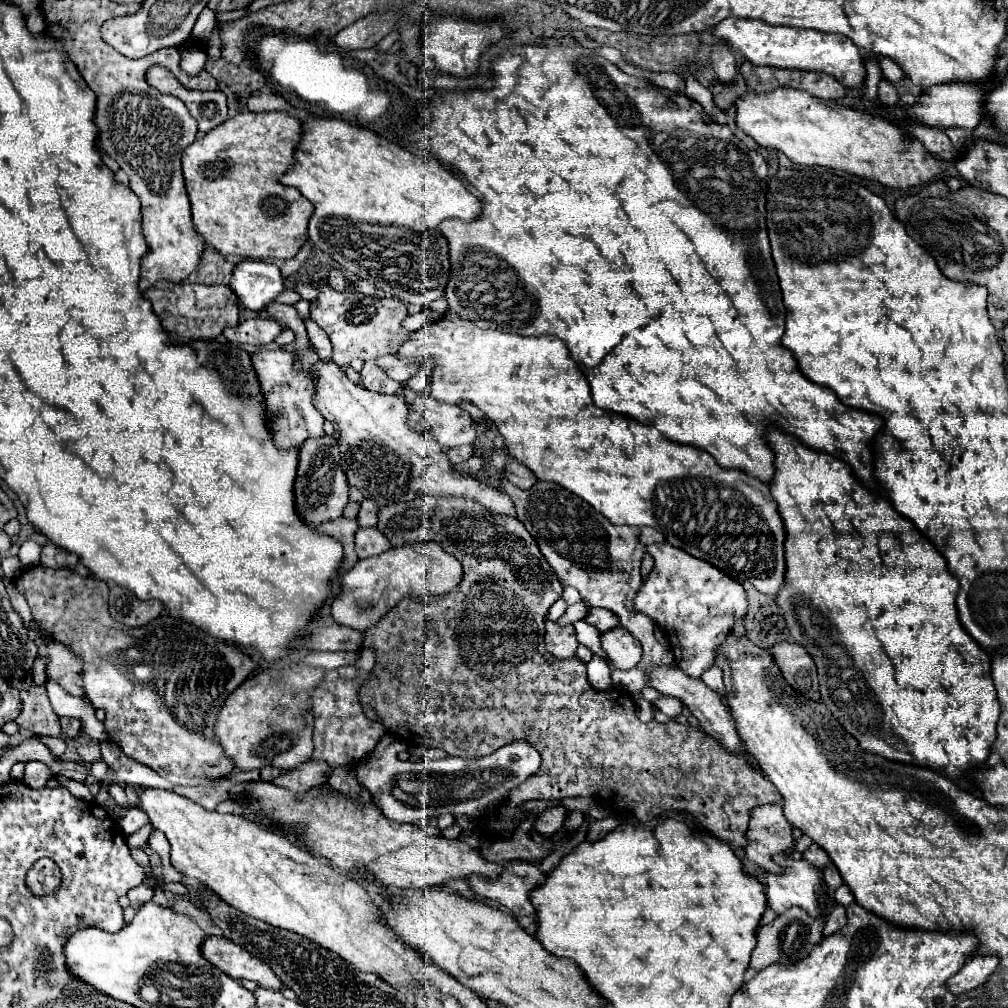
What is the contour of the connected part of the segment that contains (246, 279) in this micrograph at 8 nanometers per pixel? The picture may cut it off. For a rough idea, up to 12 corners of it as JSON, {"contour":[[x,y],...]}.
{"contour":[[240,262],[230,288],[248,310],[264,310],[286,290],[280,268]]}

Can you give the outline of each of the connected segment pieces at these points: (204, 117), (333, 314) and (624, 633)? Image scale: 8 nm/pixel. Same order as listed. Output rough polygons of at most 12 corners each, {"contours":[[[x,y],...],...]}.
{"contours":[[[190,90],[182,100],[206,134],[228,120],[226,94]],[[336,292],[310,302],[332,360],[396,352],[412,332],[400,300]],[[622,626],[600,640],[616,670],[642,660],[642,644]]]}

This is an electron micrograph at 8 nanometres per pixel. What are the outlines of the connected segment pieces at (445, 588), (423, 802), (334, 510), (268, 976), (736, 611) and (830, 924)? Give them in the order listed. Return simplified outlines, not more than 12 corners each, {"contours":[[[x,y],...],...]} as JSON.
{"contours":[[[436,542],[358,560],[332,616],[368,630],[404,596],[452,592],[462,564]],[[390,732],[356,768],[396,822],[482,816],[540,768],[512,742],[466,760],[396,758]],[[340,438],[300,450],[296,508],[316,526],[348,504]],[[224,936],[200,952],[224,974],[272,990],[282,982],[264,962]],[[672,544],[634,596],[676,666],[700,678],[748,596]],[[838,904],[824,924],[824,936],[846,924],[846,910]]]}

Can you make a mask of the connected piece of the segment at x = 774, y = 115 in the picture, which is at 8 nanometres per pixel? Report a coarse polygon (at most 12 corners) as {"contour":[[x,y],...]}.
{"contour":[[778,86],[736,126],[794,164],[896,189],[942,170],[888,120]]}

